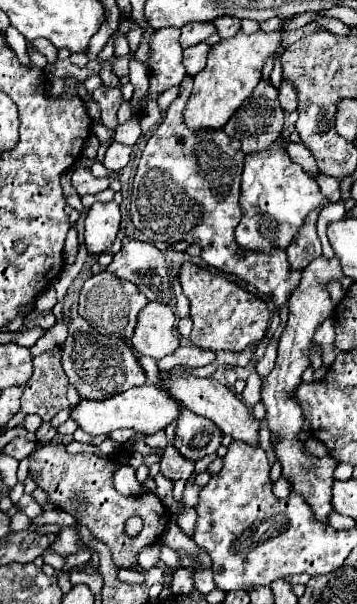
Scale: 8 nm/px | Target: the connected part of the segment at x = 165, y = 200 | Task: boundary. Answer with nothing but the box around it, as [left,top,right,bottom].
[131,76,301,361]

